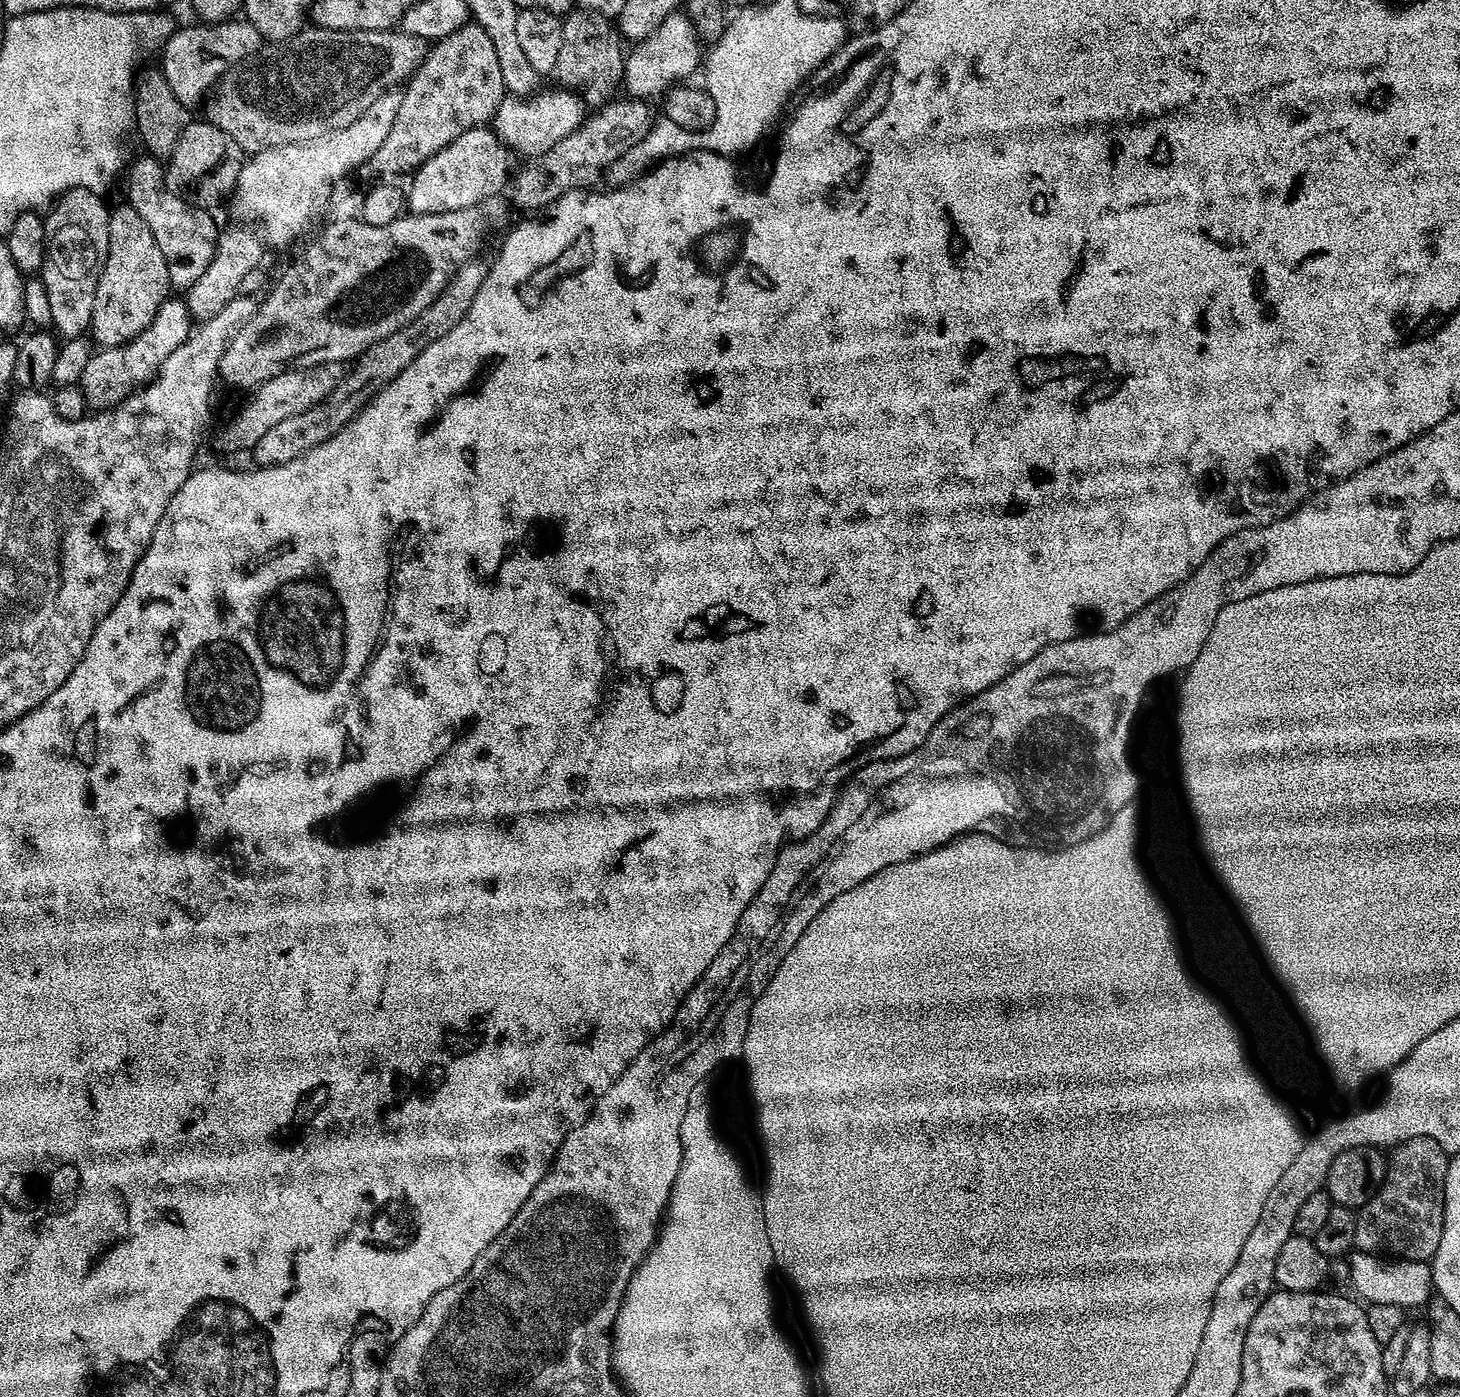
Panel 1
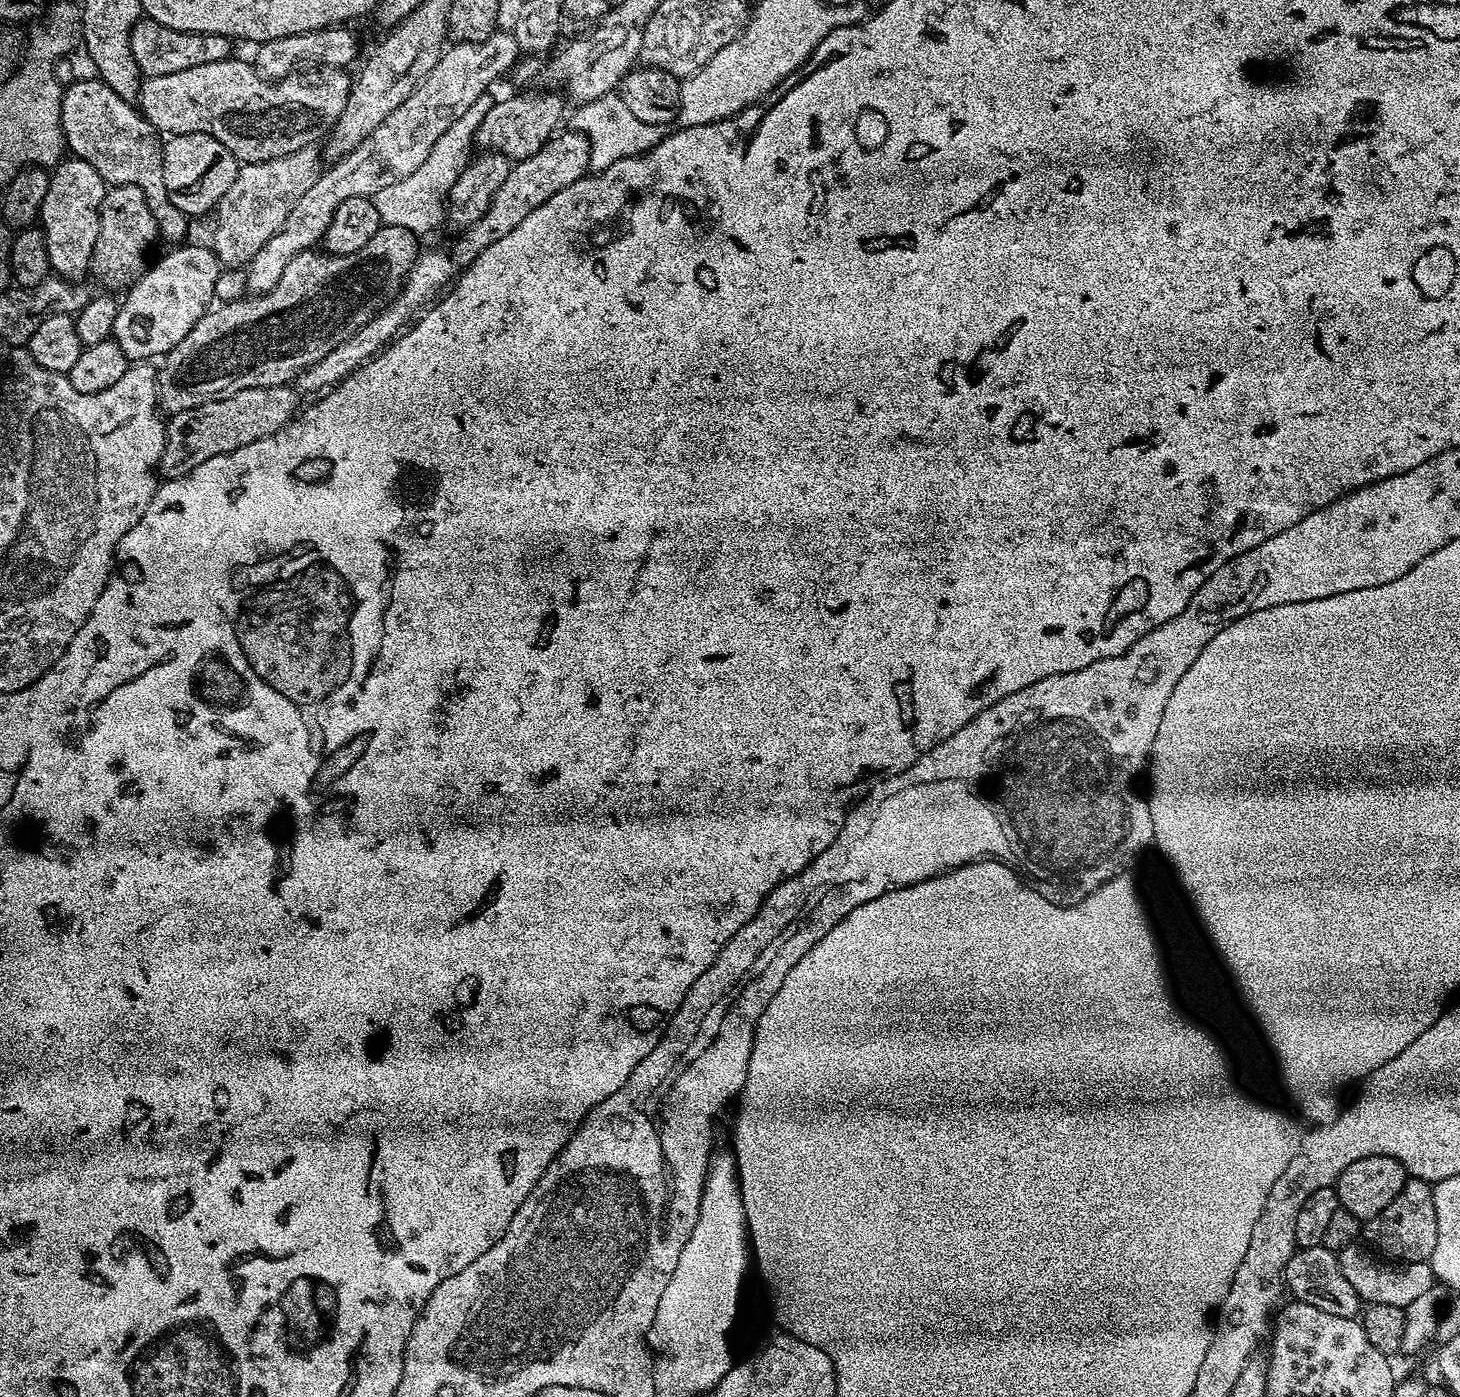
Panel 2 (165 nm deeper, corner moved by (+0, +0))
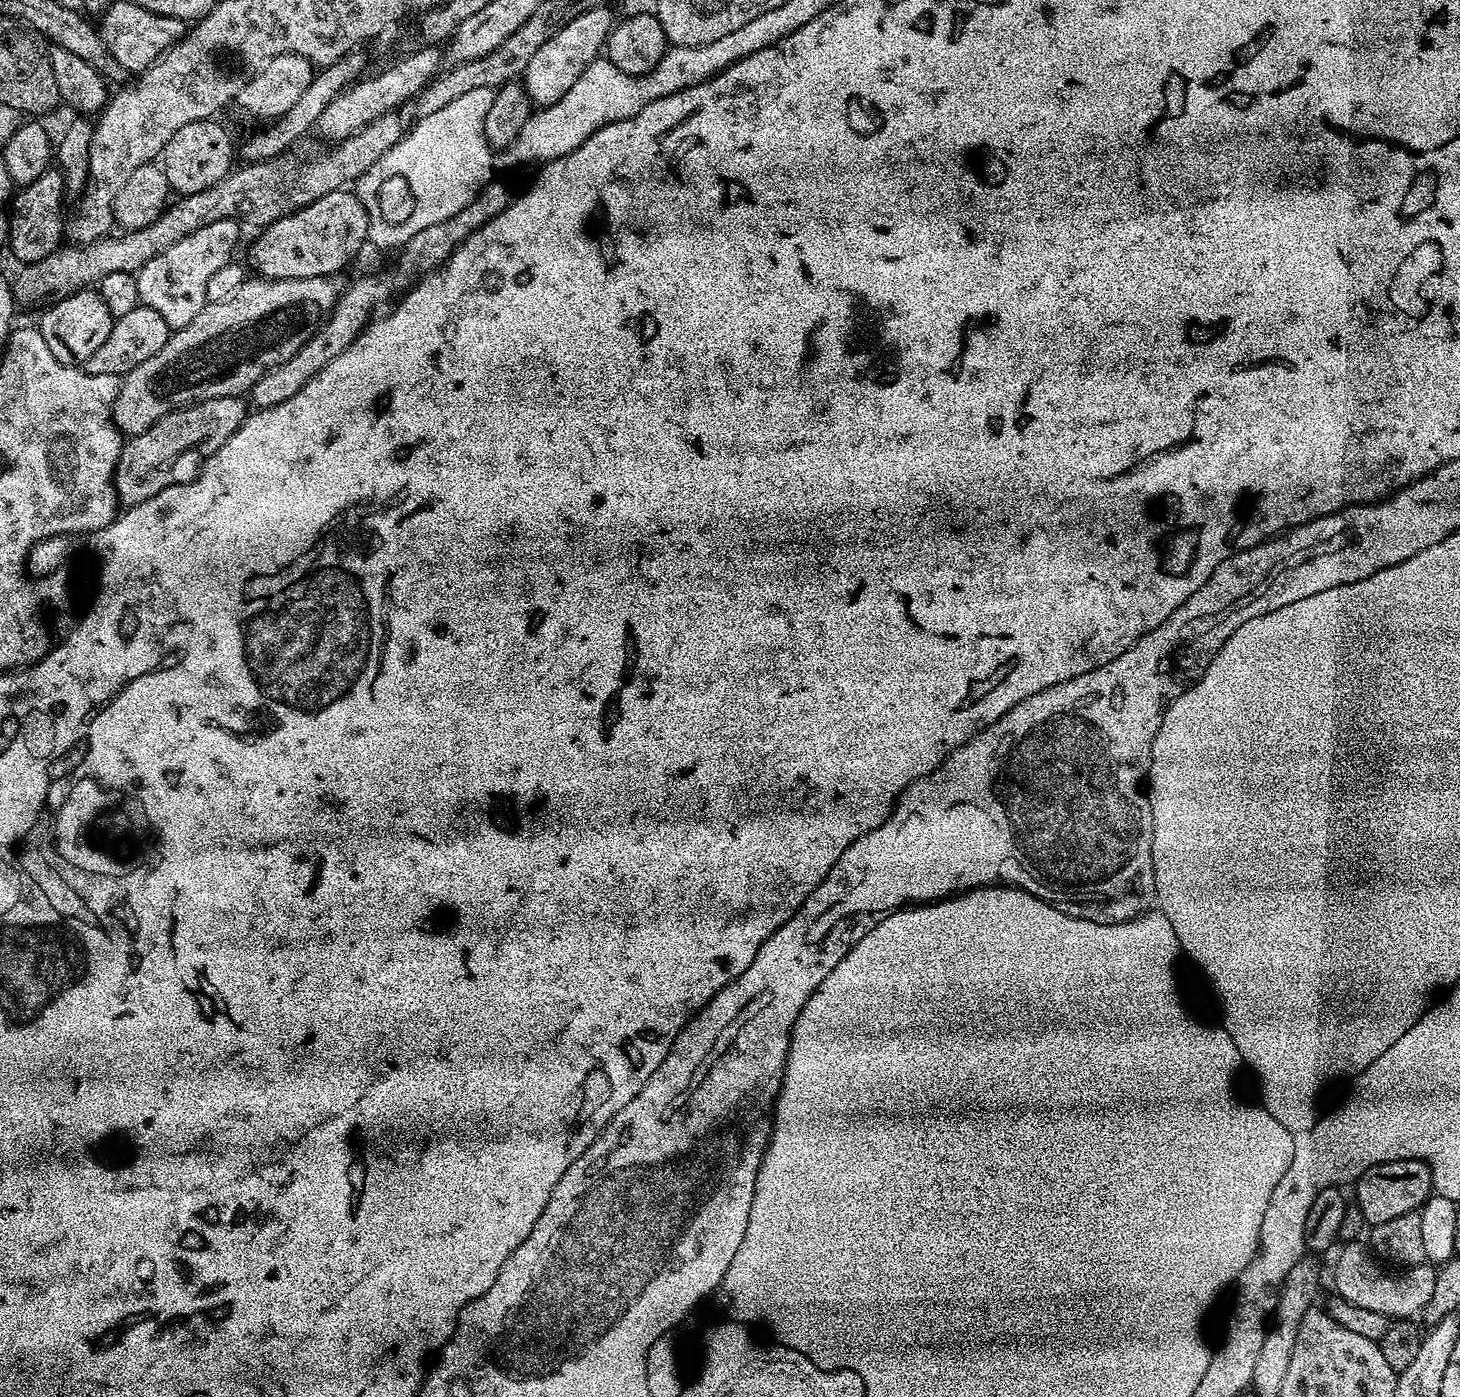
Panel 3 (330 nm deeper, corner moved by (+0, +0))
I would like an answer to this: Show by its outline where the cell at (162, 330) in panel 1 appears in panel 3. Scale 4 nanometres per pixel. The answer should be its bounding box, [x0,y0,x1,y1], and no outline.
[135,220,240,330]

